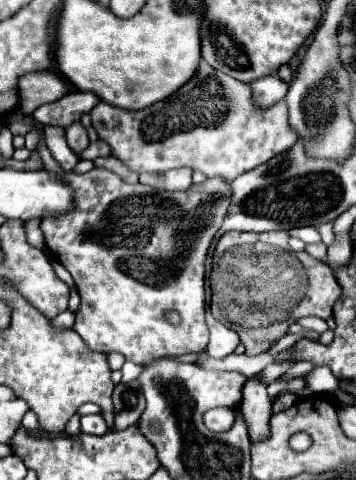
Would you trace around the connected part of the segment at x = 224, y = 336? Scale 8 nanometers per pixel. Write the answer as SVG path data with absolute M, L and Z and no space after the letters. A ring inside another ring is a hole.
M207 313L207 325L209 325L209 331L211 331L211 339L209 339L209 345L207 345L207 353L211 357L215 357L215 359L227 357L241 343L237 331L233 331L227 325L223 325L221 321L217 321L211 313Z

